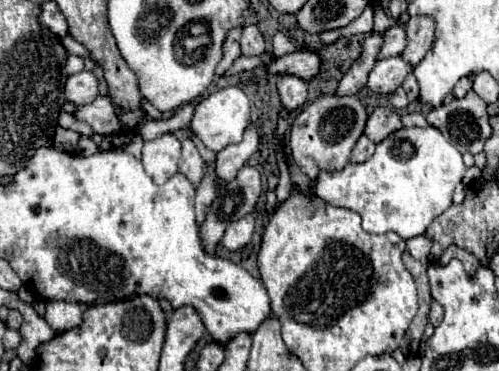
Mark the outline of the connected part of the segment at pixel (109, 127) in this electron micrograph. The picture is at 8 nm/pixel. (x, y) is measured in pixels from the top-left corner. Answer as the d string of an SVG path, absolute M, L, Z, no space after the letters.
M97 97L89 105L77 107L73 117L77 121L87 123L93 129L93 133L97 133L97 135L109 135L123 127L115 115L115 109L113 109L113 103L109 97Z

